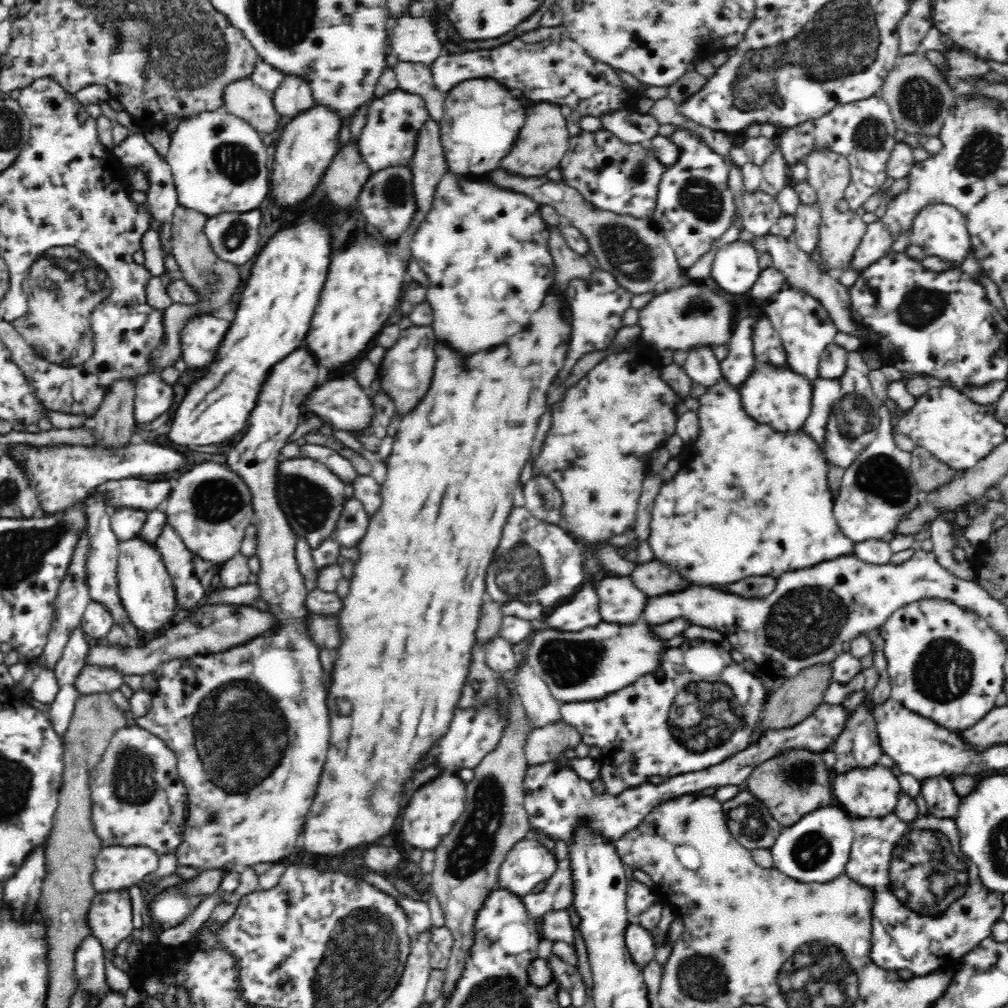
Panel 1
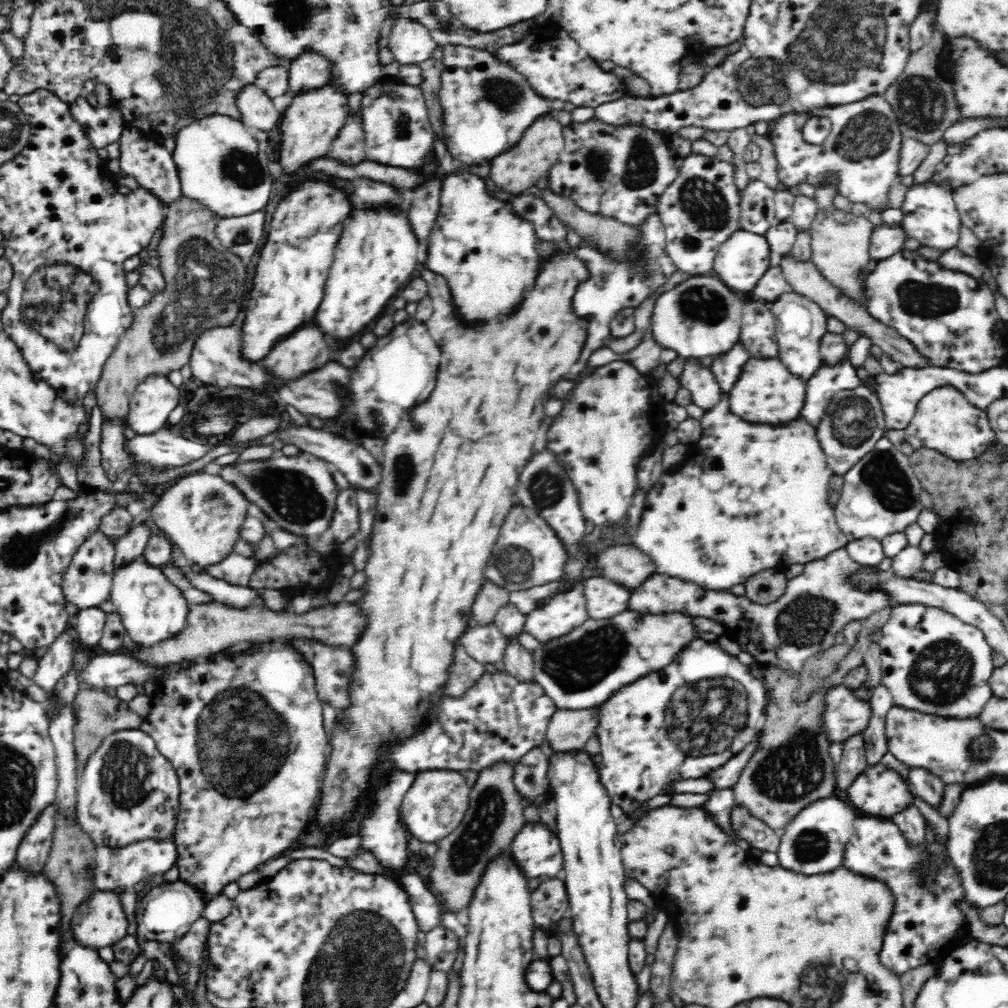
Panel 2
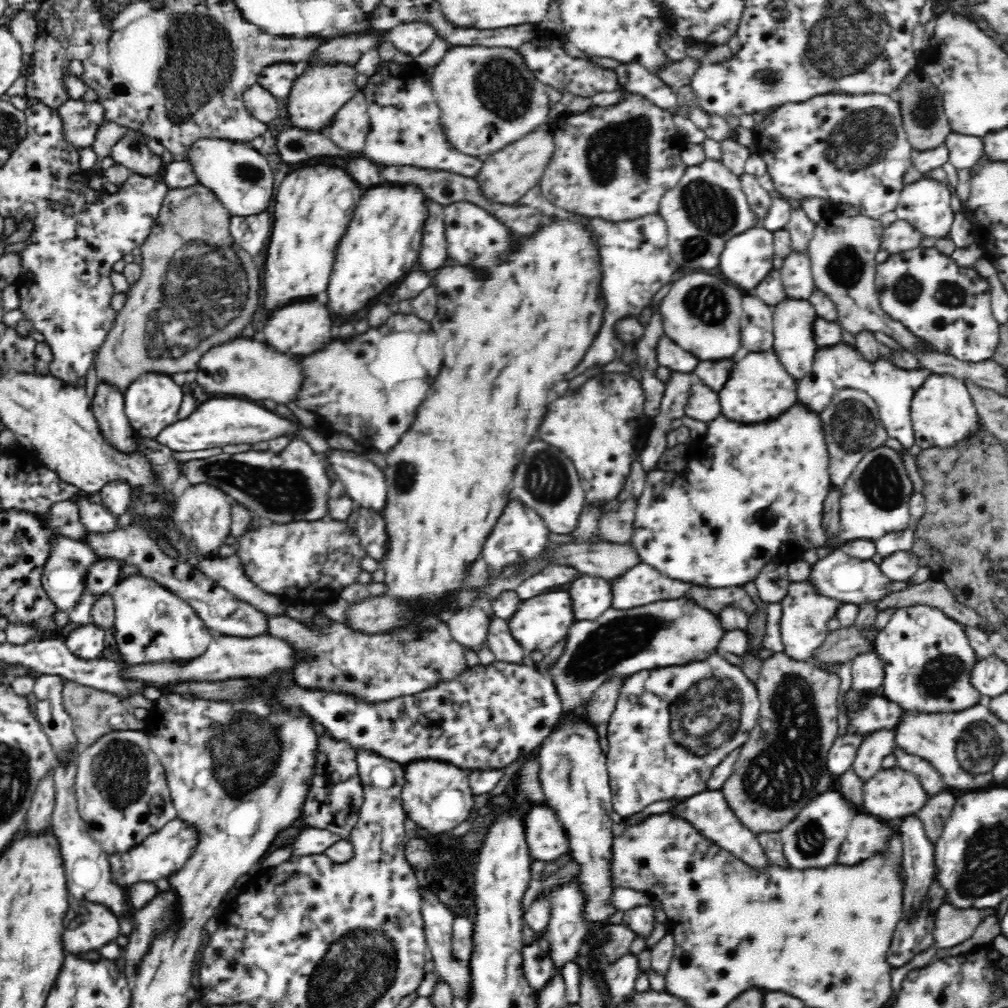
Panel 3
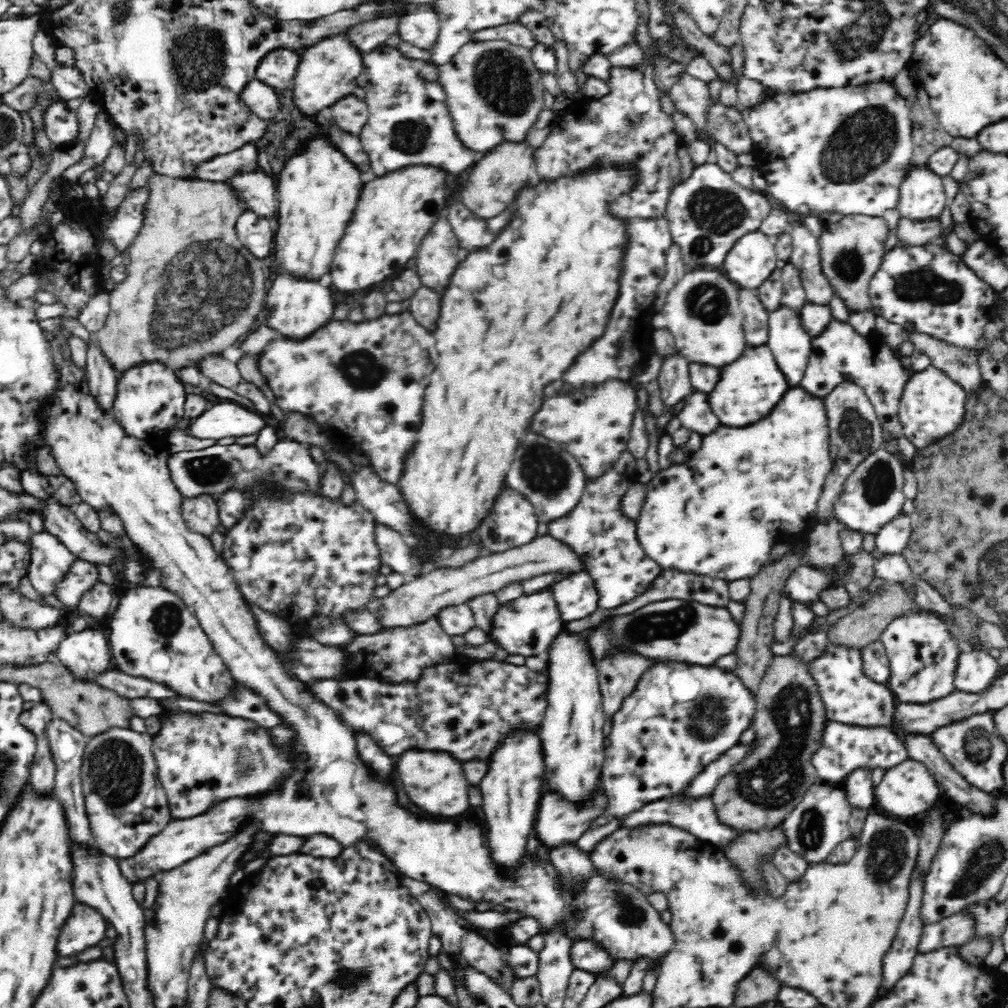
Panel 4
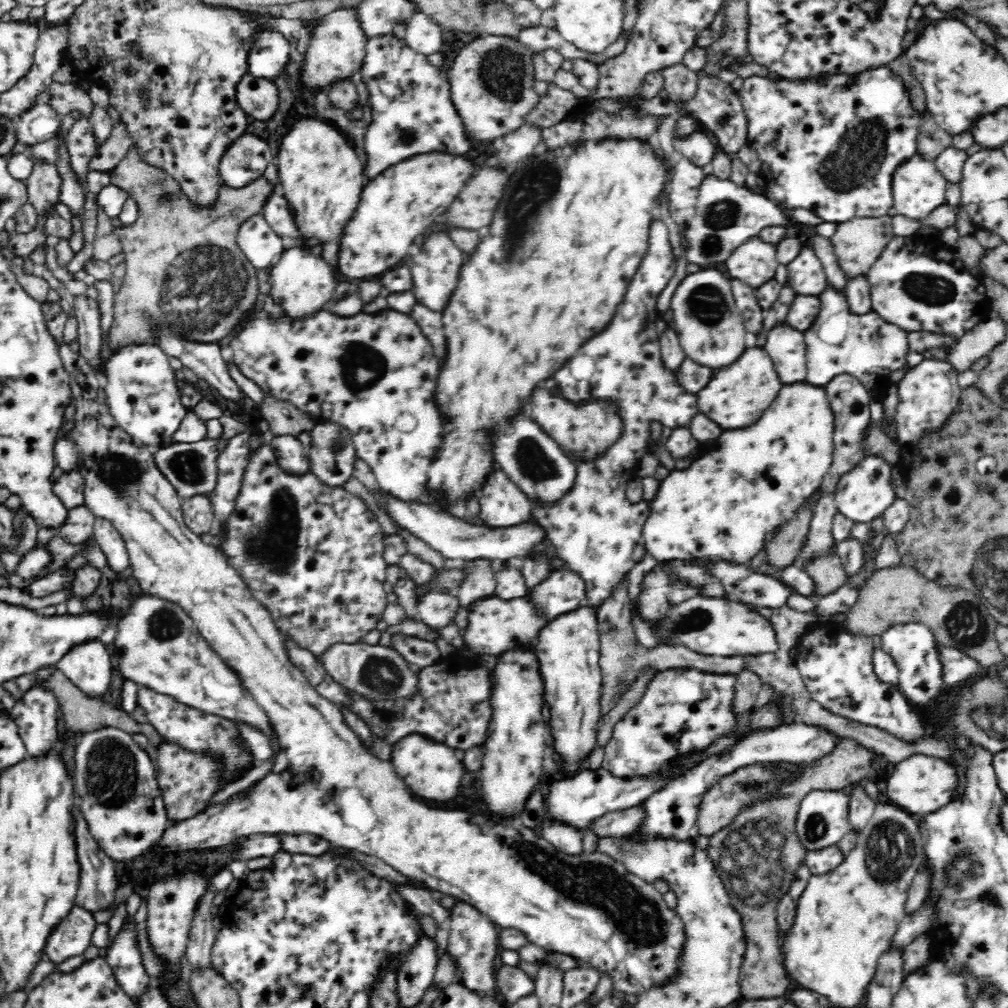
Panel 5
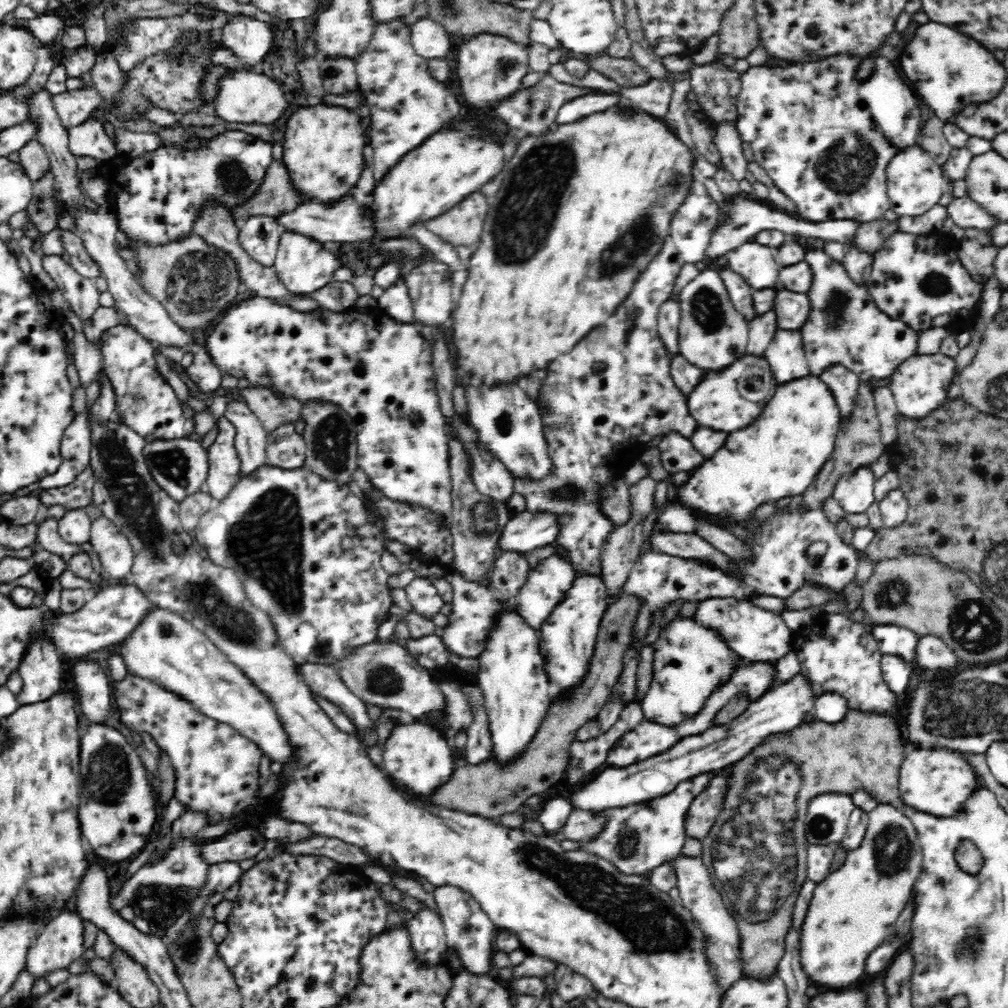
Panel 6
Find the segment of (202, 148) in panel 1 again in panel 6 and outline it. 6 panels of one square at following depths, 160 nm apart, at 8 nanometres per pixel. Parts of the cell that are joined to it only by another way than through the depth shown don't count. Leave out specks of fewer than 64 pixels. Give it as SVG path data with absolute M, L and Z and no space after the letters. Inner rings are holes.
M348 196L342 200L342 204L336 206L322 206L322 204L312 204L305 202L298 204L288 212L282 212L275 218L276 223L285 231L301 234L306 238L311 238L316 242L354 242L354 240L368 240L372 236L368 220L364 220L362 206L356 206L354 198Z

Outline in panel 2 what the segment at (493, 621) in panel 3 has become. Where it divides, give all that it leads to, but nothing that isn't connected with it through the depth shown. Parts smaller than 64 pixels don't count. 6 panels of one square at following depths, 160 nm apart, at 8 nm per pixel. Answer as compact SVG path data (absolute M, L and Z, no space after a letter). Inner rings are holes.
M518 636L510 639L504 652L506 673L520 683L526 685L534 683L534 660L530 651L526 650L518 641Z

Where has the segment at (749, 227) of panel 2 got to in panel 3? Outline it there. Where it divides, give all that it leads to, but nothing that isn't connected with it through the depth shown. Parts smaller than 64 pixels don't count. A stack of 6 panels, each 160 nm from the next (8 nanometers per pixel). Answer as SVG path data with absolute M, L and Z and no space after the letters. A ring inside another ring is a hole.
M744 173L740 176L742 191L746 196L750 212L756 219L754 227L763 227L763 221L769 216L772 205L772 196L770 192L761 186L757 176L750 173Z

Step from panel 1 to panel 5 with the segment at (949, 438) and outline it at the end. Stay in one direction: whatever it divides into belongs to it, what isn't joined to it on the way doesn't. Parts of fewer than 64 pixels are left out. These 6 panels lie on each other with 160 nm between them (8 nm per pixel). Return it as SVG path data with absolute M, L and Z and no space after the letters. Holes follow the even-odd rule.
M923 360L914 367L908 367L906 374L896 384L898 404L894 422L897 442L916 443L942 428L960 404L962 387L958 385L958 372L952 364L944 360Z

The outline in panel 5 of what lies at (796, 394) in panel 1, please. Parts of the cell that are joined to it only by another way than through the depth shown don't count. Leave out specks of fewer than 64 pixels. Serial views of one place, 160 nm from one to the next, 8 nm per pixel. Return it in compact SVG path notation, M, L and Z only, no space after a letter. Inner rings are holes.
M755 345L753 348L748 348L740 356L740 360L718 370L712 382L696 396L698 396L700 412L708 414L722 428L746 428L752 422L756 422L760 414L772 404L780 388L782 388L782 382L778 380L778 374L772 366L768 351Z

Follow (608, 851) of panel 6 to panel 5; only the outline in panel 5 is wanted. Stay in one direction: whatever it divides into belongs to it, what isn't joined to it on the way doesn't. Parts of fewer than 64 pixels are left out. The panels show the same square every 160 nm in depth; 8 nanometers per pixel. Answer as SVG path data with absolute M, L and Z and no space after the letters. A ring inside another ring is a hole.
M804 722L792 725L749 732L738 738L728 750L712 753L693 767L688 767L680 776L672 777L642 804L647 809L647 818L636 833L659 833L665 837L689 840L689 830L697 822L704 795L720 782L720 778L732 774L737 768L754 763L782 761L790 766L814 766L841 746L841 737L826 728L810 726Z

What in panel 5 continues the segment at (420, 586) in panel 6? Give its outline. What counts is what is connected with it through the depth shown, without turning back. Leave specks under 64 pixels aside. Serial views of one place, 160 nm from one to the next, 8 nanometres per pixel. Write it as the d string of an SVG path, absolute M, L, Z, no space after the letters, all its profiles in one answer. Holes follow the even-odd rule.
M428 592L418 600L417 619L437 629L446 628L456 620L460 605L455 594Z

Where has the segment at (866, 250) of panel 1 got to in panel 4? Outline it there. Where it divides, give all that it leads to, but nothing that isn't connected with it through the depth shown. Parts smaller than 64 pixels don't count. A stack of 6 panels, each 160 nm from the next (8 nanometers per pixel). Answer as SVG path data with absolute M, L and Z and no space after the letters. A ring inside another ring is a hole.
M901 218L896 228L896 238L902 246L924 246L932 239L941 238L940 221L914 221Z

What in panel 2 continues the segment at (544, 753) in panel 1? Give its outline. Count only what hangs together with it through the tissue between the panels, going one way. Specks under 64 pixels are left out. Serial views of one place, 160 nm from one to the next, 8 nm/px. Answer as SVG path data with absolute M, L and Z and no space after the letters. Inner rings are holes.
M598 708L576 711L557 710L550 716L542 744L553 754L570 754L583 751L584 745L594 736Z

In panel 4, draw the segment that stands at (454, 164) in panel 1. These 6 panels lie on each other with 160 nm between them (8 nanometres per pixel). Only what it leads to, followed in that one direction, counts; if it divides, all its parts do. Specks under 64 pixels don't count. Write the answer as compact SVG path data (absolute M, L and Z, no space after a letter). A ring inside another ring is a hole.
M505 40L467 42L460 52L437 68L437 81L445 94L457 139L474 153L490 152L505 142L524 141L545 109L545 86L540 72L530 58L527 48Z

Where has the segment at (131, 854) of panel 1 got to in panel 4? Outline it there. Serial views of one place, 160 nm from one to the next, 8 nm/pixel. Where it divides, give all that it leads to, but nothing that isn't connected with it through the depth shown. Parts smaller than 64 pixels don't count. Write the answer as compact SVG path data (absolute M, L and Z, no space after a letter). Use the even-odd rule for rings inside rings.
M63 360L57 376L57 385L47 400L34 408L32 412L33 422L37 423L36 438L42 438L43 446L48 446L62 476L73 483L81 500L100 510L111 508L116 511L123 520L125 534L137 547L139 554L142 554L144 561L152 567L152 572L159 578L159 586L166 587L180 595L187 605L191 605L199 617L200 625L212 645L224 661L234 681L242 682L247 688L256 690L264 696L276 712L284 715L284 725L292 727L296 736L292 738L298 758L294 774L290 776L290 782L284 790L278 790L270 796L264 796L260 800L252 798L232 798L224 800L222 804L213 810L190 819L173 819L166 825L166 828L151 836L148 842L134 856L117 859L120 870L128 882L138 882L146 878L159 877L161 873L174 870L185 862L192 860L195 856L205 853L208 847L224 842L228 836L243 823L242 820L258 816L266 832L282 832L282 834L296 834L296 836L308 836L308 834L328 834L342 842L344 847L356 844L360 839L374 838L376 843L384 849L392 862L398 867L406 878L413 878L419 881L426 881L434 885L442 895L457 894L464 899L476 902L492 902L504 906L507 910L520 912L522 916L532 915L540 919L542 923L542 934L548 927L558 924L559 918L564 913L569 913L570 908L582 910L582 920L576 924L574 932L570 935L578 935L582 939L596 939L604 943L604 947L616 960L633 960L640 956L650 957L652 966L658 970L661 960L668 950L672 948L673 934L668 924L660 916L660 913L646 900L646 894L638 892L633 886L620 884L619 882L607 882L601 876L592 872L588 882L580 882L576 898L565 898L559 892L559 884L555 882L555 870L550 859L540 858L539 854L524 856L523 866L516 875L510 879L501 878L489 858L489 850L485 838L480 838L480 828L470 822L430 822L404 812L396 804L396 794L386 784L372 780L368 776L369 770L361 762L358 756L356 738L354 732L344 726L343 720L325 707L320 701L314 699L308 691L306 684L290 677L282 663L277 659L275 651L268 646L258 631L255 630L255 622L252 613L244 601L237 582L232 576L231 568L215 552L210 539L197 532L192 532L184 522L181 515L183 494L171 480L171 474L167 466L168 453L164 448L157 448L153 440L137 439L130 440L126 431L115 419L114 414L104 412L94 400L89 391L85 379L85 369L78 366L73 360Z

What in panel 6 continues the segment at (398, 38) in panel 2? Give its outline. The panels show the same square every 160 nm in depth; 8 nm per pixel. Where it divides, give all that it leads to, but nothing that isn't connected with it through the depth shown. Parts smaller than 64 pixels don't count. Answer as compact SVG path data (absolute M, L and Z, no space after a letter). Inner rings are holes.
M427 16L409 26L411 43L418 55L431 59L442 58L450 50L450 33L435 20Z

